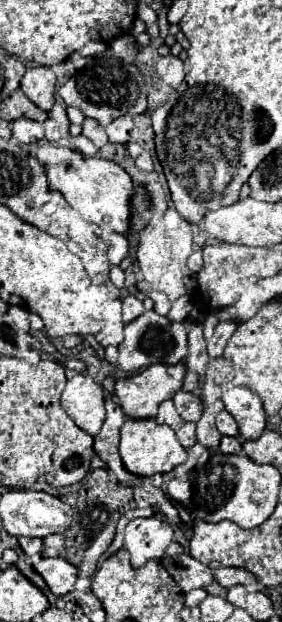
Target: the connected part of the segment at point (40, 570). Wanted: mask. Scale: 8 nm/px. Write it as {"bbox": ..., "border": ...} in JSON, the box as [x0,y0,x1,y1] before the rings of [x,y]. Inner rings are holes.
{"bbox":[34,557,76,597],"border":[[[42,557],[36,565],[34,571],[44,579],[48,589],[52,591],[54,597],[64,597],[66,593],[72,591],[74,581],[76,581],[76,569],[64,559],[52,559],[52,557]]]}

